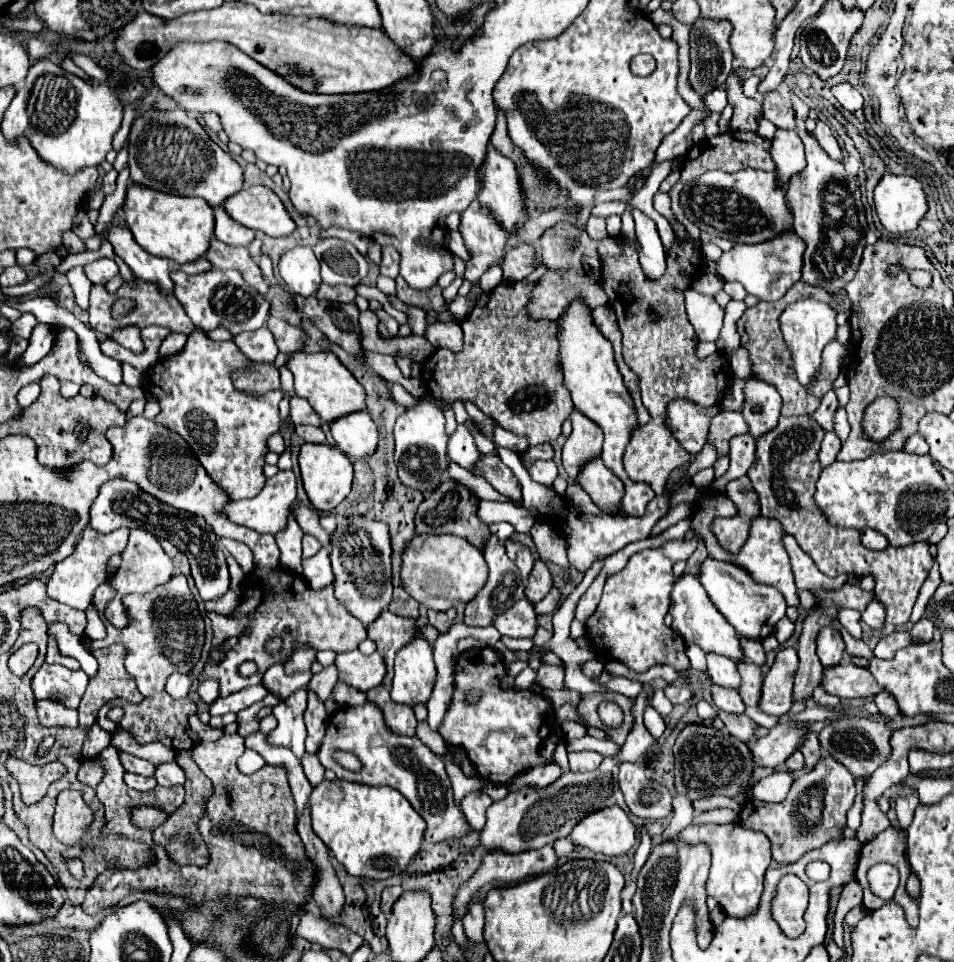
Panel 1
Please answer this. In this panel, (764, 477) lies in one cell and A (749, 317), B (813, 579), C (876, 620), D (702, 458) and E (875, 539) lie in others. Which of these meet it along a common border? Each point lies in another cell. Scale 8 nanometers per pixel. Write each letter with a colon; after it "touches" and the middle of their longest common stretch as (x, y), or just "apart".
A: touches (796, 415)
B: touches (811, 558)
C: touches (884, 608)
D: apart
E: touches (866, 547)

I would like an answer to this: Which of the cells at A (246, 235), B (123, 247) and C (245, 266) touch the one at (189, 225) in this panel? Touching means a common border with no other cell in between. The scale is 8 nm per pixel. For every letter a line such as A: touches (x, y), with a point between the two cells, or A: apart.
A: touches (214, 222)
B: touches (145, 248)
C: touches (208, 247)

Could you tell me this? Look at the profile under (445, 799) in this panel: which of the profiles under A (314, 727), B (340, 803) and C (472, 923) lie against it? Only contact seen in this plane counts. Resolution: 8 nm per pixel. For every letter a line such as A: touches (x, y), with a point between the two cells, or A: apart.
A: touches (323, 735)
B: touches (399, 793)
C: apart

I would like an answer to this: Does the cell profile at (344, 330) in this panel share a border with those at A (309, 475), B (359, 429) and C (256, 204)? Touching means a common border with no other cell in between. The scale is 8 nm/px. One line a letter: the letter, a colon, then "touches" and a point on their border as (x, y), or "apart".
A: apart
B: apart
C: apart

